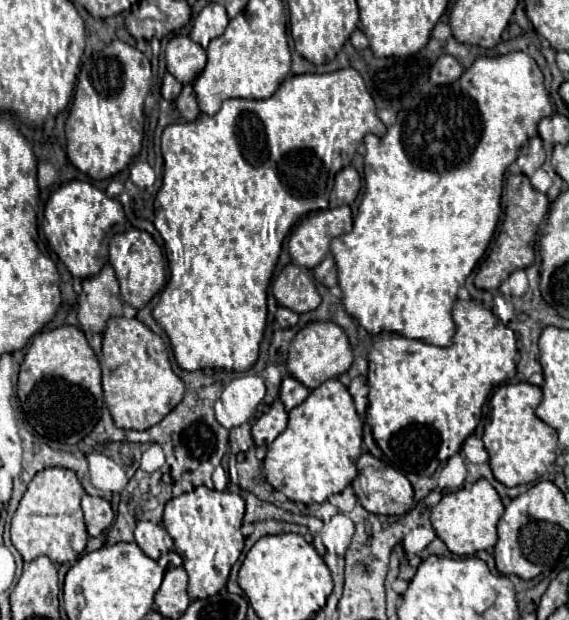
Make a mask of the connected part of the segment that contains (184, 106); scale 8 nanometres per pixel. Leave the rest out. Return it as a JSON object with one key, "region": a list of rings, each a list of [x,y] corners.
{"region":[[[184,85],[180,97],[176,99],[176,109],[180,111],[180,115],[182,115],[186,121],[196,121],[196,117],[200,115],[200,109],[198,109],[198,103],[196,103],[192,85]]]}

